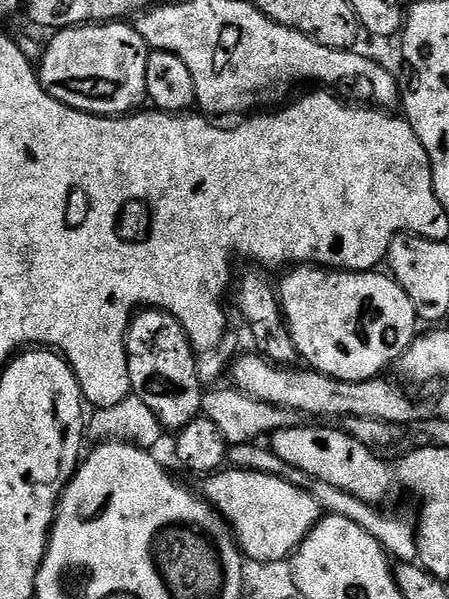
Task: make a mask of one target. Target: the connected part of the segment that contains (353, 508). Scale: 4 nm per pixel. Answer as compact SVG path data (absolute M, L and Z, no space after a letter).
M244 449L239 452L239 455L241 454L239 463L241 468L261 471L267 475L279 475L280 478L290 481L290 485L294 485L299 491L308 491L319 501L321 508L327 514L346 517L350 521L354 521L354 525L366 529L366 533L370 533L370 537L374 537L374 541L378 541L393 560L410 564L417 562L416 529L411 522L407 523L406 520L399 519L396 515L387 515L384 512L387 510L380 507L371 507L368 503L358 501L358 497L350 497L350 493L342 493L342 489L334 489L334 485L330 485L326 481L309 479L308 475L299 471L297 467L281 463L277 455L271 453L259 455L258 452L252 450L256 449Z

